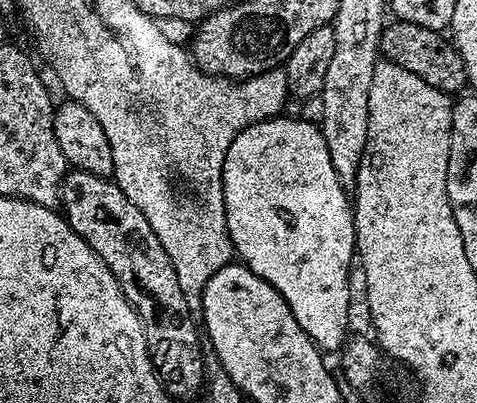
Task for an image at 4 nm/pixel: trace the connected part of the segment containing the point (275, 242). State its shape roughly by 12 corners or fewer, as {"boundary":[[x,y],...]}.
{"boundary":[[264,119],[222,173],[239,262],[321,352],[356,224],[319,126]]}

